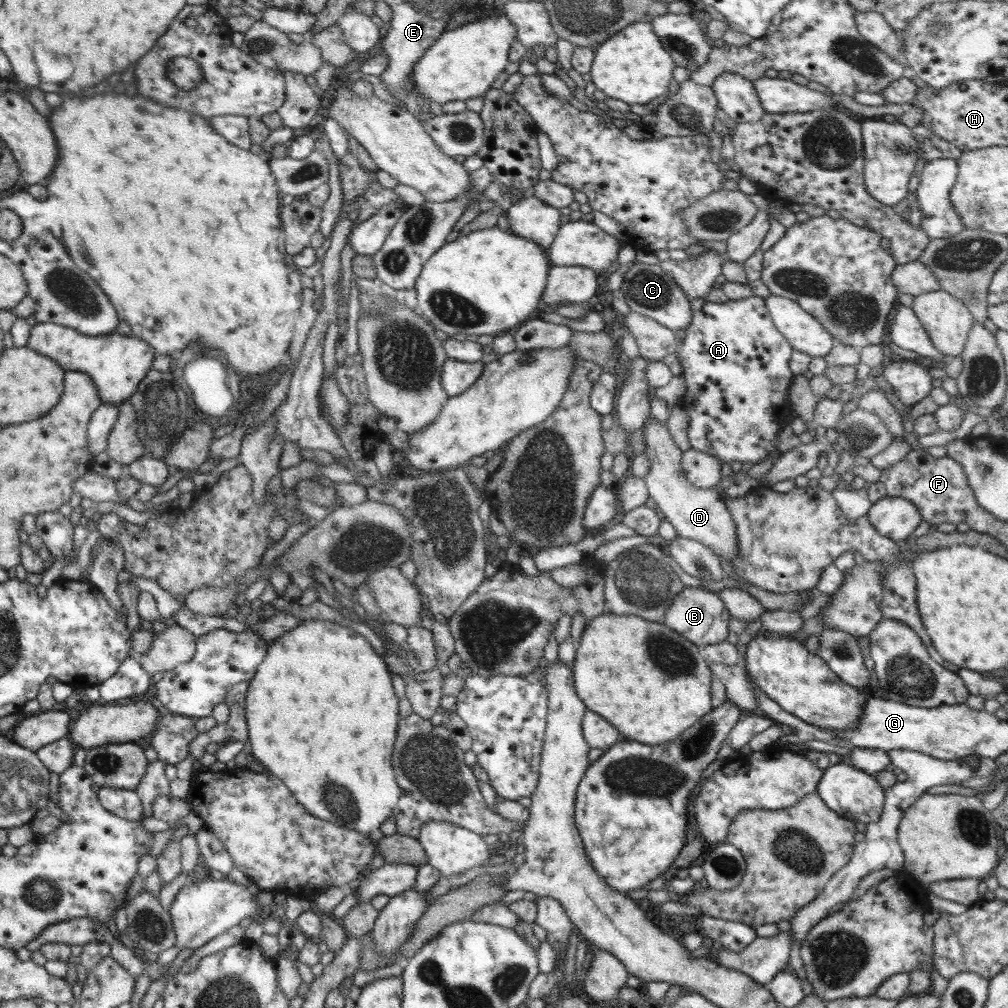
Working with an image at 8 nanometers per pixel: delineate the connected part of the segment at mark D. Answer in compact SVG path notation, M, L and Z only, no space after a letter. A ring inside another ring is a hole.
M648 413L644 421L645 456L648 458L650 469L643 479L652 499L665 520L672 523L676 533L684 538L691 538L706 545L716 554L722 555L730 564L734 563L738 554L734 522L730 512L716 491L700 489L693 486L688 480L685 471L681 468L683 452L678 448L668 431L667 423L654 419Z

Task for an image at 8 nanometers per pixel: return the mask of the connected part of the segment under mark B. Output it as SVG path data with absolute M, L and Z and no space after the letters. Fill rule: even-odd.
M685 587L666 609L663 623L678 634L681 634L682 637L701 647L726 641L726 637L729 634L728 622L730 618L731 616L728 614L724 602L716 593L703 588Z

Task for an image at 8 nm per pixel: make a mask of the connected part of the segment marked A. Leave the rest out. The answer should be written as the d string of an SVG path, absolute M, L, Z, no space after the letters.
M756 295L748 298L740 298L738 300L728 300L724 303L715 303L706 300L701 310L694 311L690 324L684 329L684 341L680 345L677 353L677 358L682 365L682 378L686 382L686 392L682 398L682 405L690 416L689 425L687 428L688 438L692 448L700 450L706 454L710 454L718 458L723 463L730 464L731 461L736 461L747 466L753 466L770 455L771 452L776 451L776 436L778 432L786 423L787 417L792 411L791 404L788 398L788 388L792 384L794 374L789 367L792 351L794 348L778 332L774 322L770 318L770 313L766 308L765 299Z

